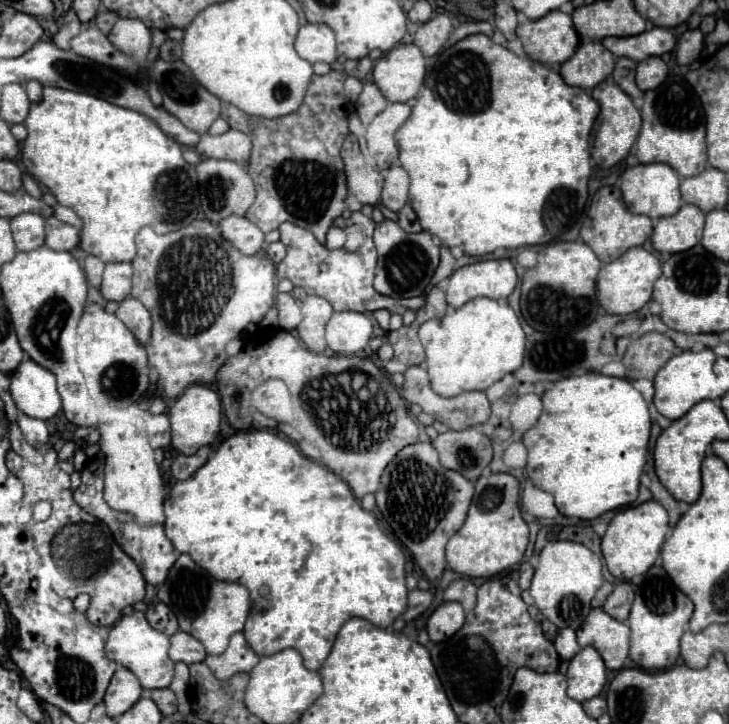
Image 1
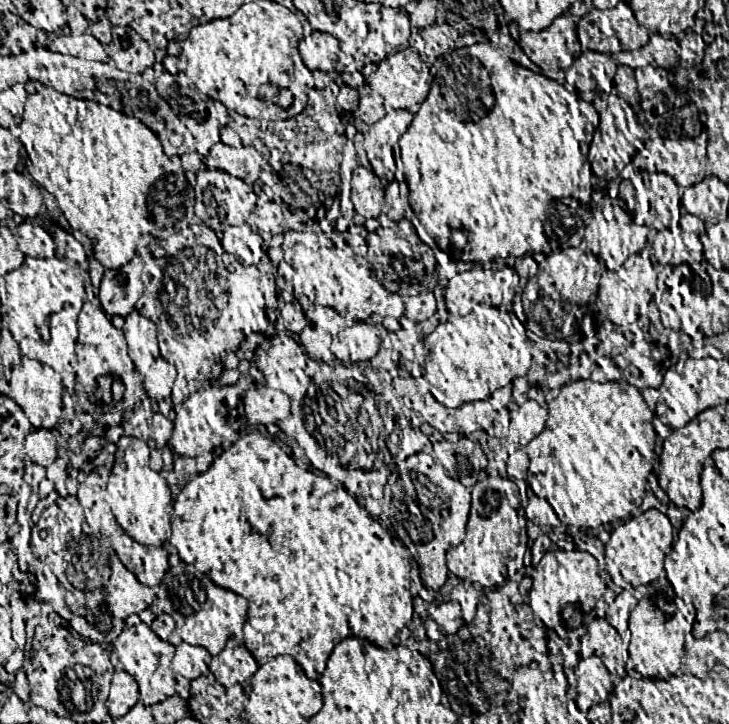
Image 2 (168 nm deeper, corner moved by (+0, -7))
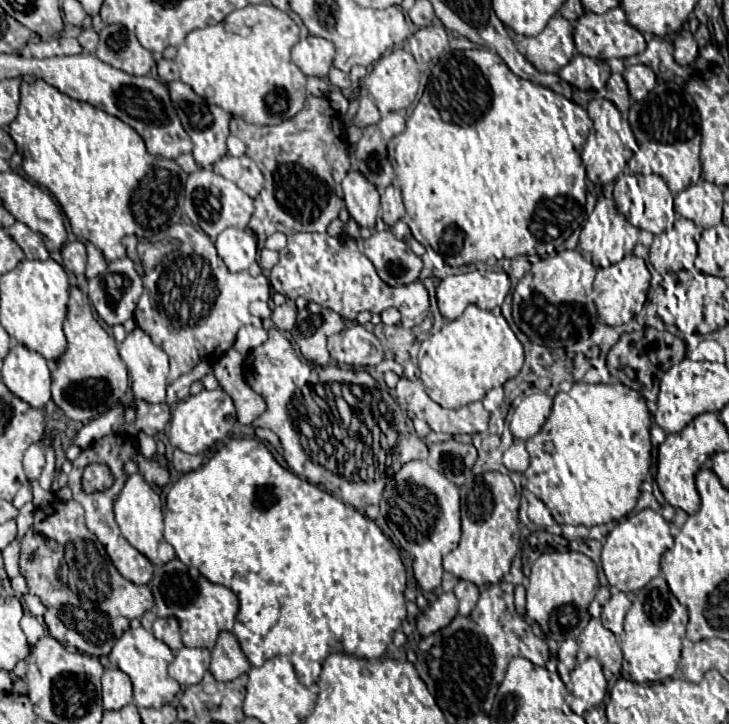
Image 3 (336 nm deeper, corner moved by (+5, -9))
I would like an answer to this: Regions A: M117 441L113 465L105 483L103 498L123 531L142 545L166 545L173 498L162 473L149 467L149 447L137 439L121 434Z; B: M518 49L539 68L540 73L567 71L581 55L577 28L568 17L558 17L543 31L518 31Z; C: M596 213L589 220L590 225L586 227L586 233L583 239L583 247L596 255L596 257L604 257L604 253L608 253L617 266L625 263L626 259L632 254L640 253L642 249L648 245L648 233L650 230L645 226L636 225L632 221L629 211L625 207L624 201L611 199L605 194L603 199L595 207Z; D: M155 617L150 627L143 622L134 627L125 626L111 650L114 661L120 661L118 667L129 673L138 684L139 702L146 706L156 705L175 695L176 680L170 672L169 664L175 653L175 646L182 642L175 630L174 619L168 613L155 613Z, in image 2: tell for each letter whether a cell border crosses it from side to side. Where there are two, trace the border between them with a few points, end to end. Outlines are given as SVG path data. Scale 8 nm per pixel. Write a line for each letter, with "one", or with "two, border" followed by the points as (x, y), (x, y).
A: one
B: one
C: one
D: two, border (151, 626), (161, 638), (175, 645)

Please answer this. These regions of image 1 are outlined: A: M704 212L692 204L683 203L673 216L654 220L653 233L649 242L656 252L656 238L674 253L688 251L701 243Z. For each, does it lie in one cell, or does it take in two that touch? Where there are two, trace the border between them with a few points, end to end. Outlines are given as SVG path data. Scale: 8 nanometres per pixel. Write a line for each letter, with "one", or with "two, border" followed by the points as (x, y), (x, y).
A: one

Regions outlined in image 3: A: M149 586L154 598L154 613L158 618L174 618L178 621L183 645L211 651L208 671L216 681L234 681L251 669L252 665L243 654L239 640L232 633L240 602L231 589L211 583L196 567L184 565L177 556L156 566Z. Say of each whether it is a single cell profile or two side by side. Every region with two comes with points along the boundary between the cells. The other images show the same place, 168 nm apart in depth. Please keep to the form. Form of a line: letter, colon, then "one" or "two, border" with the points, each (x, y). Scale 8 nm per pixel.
A: two, border (231, 632), (223, 630), (218, 635), (211, 651)

